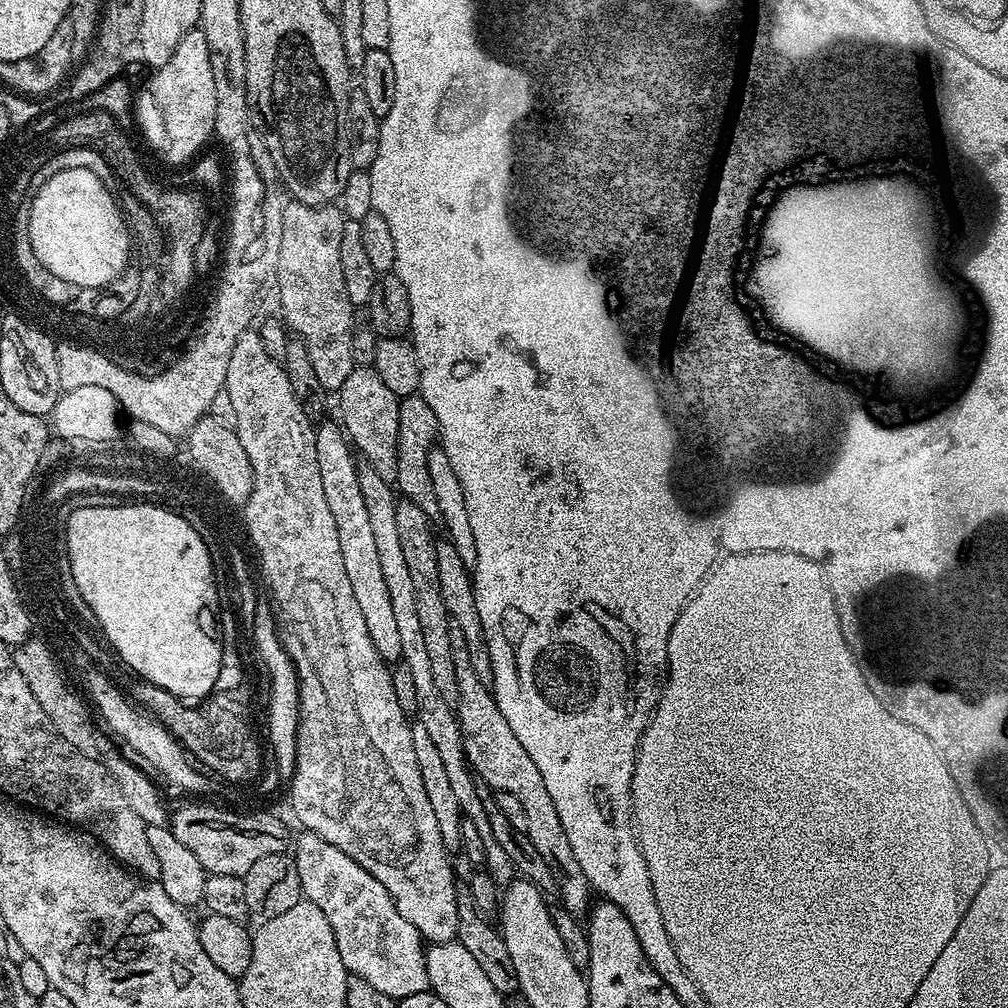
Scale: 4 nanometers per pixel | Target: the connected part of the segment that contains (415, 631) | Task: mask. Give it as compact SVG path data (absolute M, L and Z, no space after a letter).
M360 462L357 463L356 469L358 470L358 487L361 488L362 498L366 502L366 511L368 511L370 518L370 527L374 533L374 543L376 543L378 558L382 565L382 575L384 575L386 582L386 591L390 593L390 603L392 603L396 615L396 625L400 631L400 645L402 645L400 660L410 668L411 677L414 678L415 693L417 694L415 719L422 726L426 726L430 738L440 751L446 775L448 775L450 786L454 790L454 798L458 798L461 813L467 820L474 822L475 828L478 829L478 838L482 838L482 846L484 847L483 867L495 884L507 886L514 879L514 869L510 857L506 855L506 850L502 850L502 846L498 846L494 834L490 831L490 822L484 809L485 804L482 802L482 798L478 798L478 792L474 790L476 778L470 769L467 757L464 755L464 743L460 737L460 723L456 720L453 705L448 704L446 698L442 698L442 694L438 694L430 671L430 657L426 651L426 641L422 635L422 626L418 622L418 613L416 613L414 603L414 585L412 585L410 573L408 573L404 560L402 545L398 539L397 522L394 515L398 503L397 493L389 481L379 477L374 466Z

